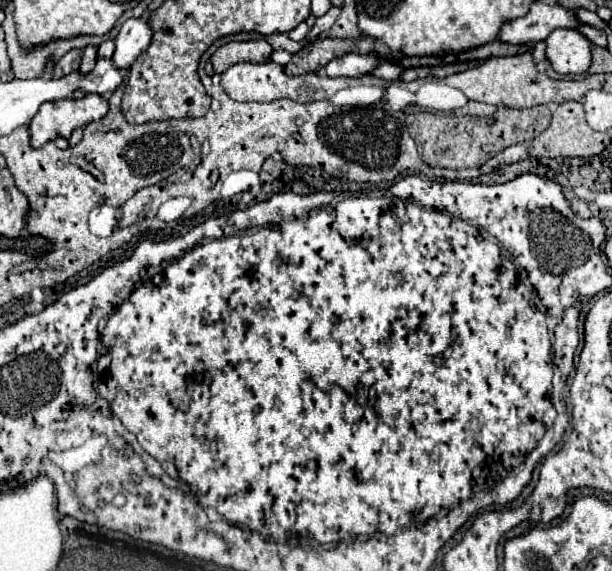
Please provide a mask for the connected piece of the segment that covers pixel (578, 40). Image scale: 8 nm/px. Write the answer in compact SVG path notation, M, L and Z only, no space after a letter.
M554 29L546 39L546 55L558 73L586 73L592 65L592 43L576 29Z

